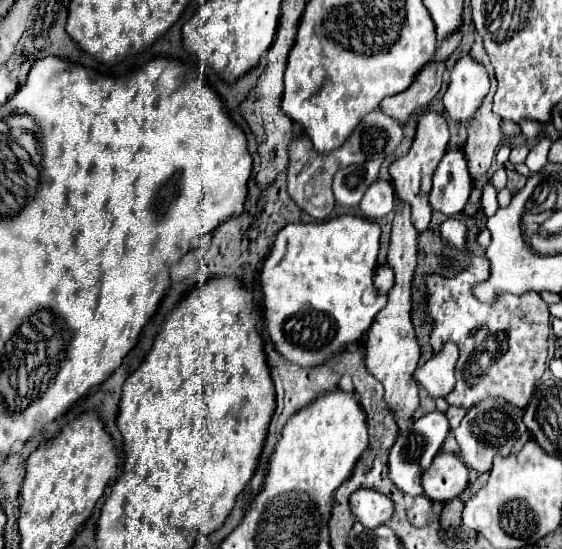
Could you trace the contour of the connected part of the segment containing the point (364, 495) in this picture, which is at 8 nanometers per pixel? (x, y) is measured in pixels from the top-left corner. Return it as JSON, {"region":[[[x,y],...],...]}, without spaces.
{"region":[[[366,487],[350,495],[350,505],[354,511],[354,519],[364,523],[364,527],[384,525],[394,513],[394,503],[388,495]]]}

